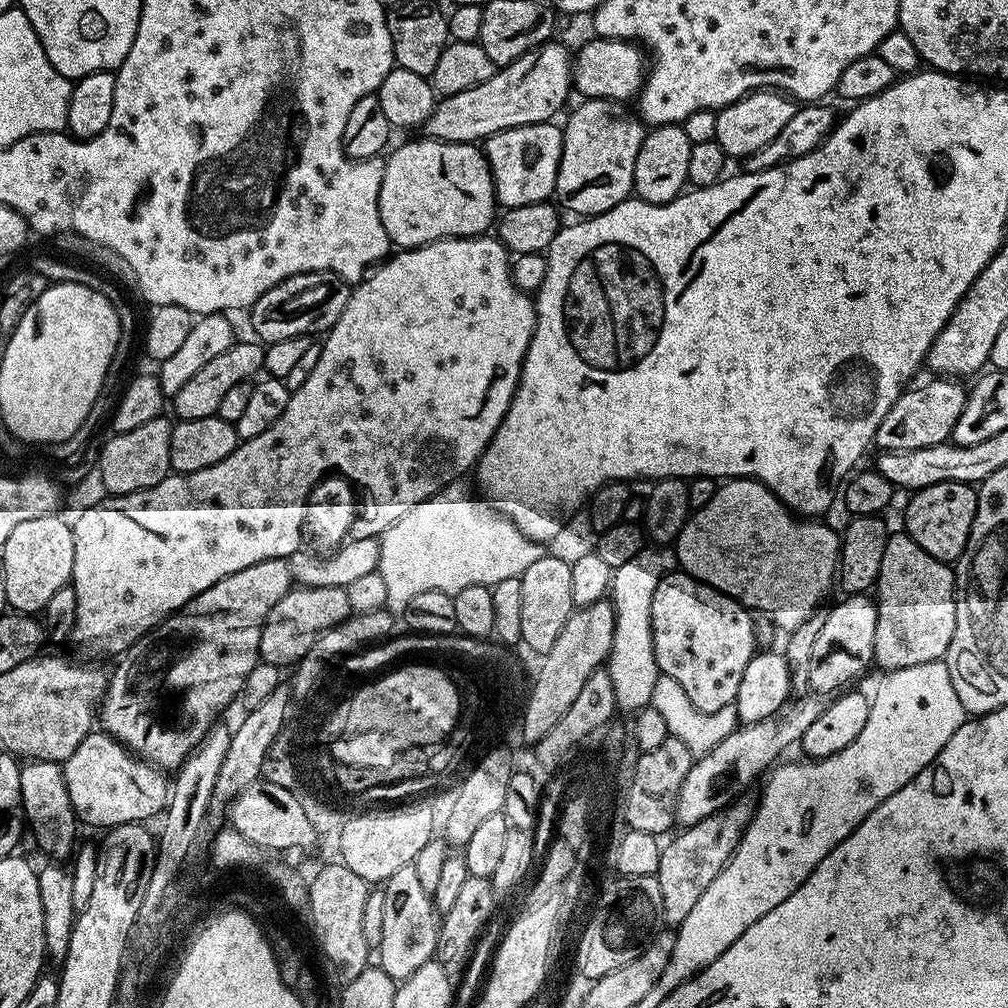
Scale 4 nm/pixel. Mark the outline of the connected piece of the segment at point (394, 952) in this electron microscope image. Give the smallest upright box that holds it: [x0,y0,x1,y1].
[378,863,442,982]

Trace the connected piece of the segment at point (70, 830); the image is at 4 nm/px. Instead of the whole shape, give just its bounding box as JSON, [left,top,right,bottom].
[20,760,77,862]

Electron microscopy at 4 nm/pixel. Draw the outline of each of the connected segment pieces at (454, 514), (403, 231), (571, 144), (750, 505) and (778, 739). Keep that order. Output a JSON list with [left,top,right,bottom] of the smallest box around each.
[[378,482,546,610],[378,140,498,249],[554,99,646,218],[674,478,841,634],[675,694,825,829]]

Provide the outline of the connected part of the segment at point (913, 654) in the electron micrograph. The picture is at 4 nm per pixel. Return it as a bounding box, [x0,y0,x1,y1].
[874,534,956,672]

